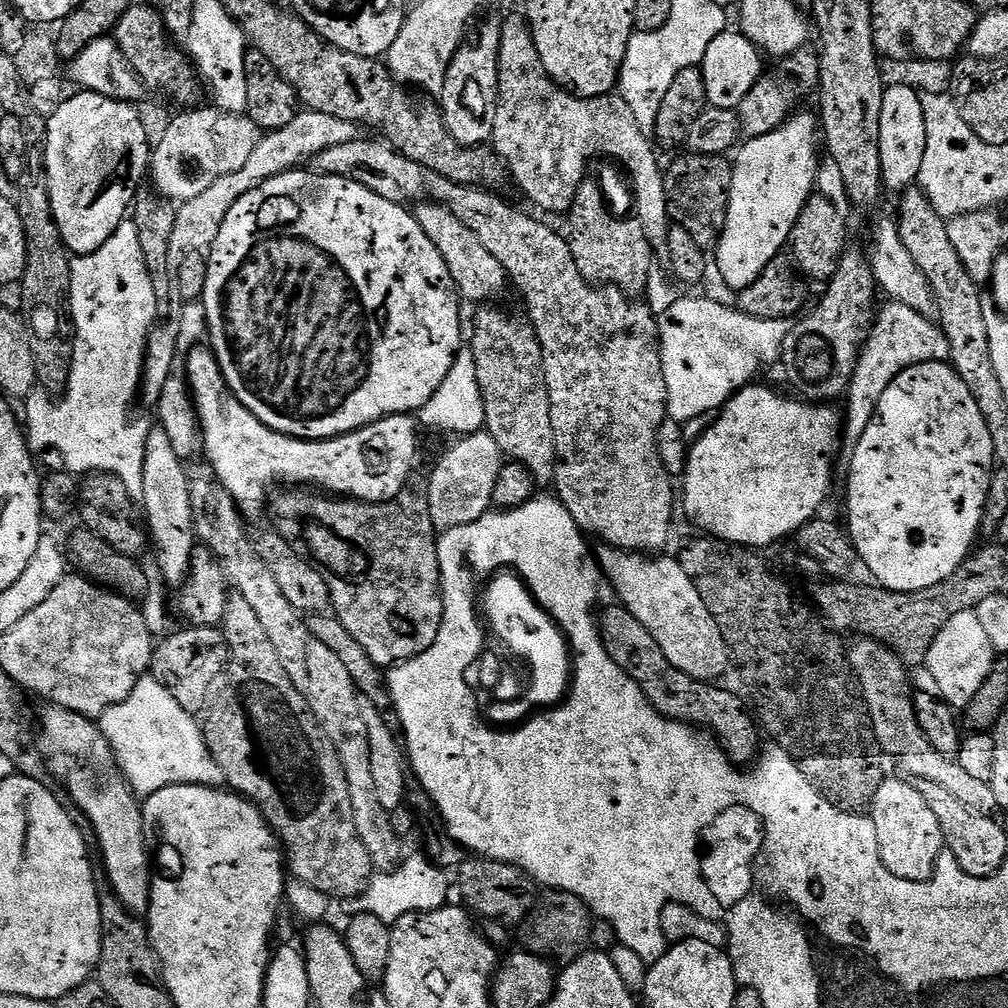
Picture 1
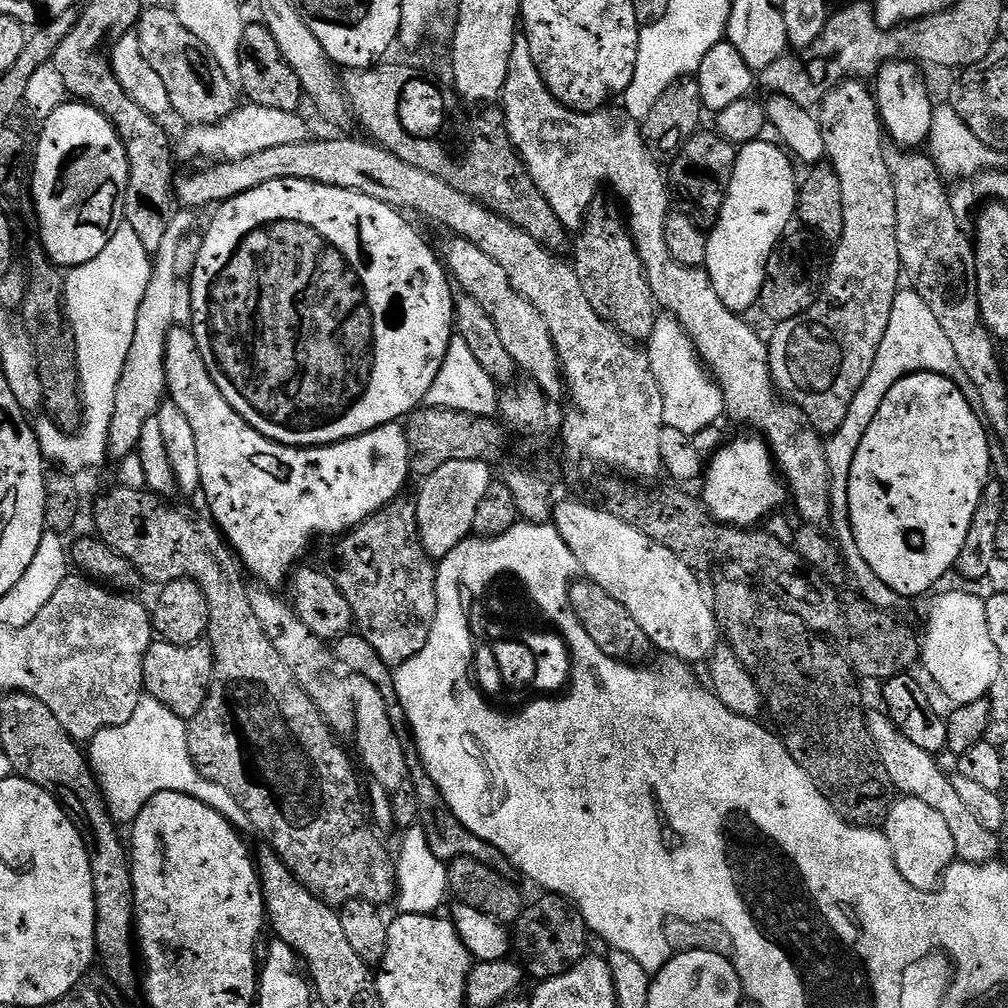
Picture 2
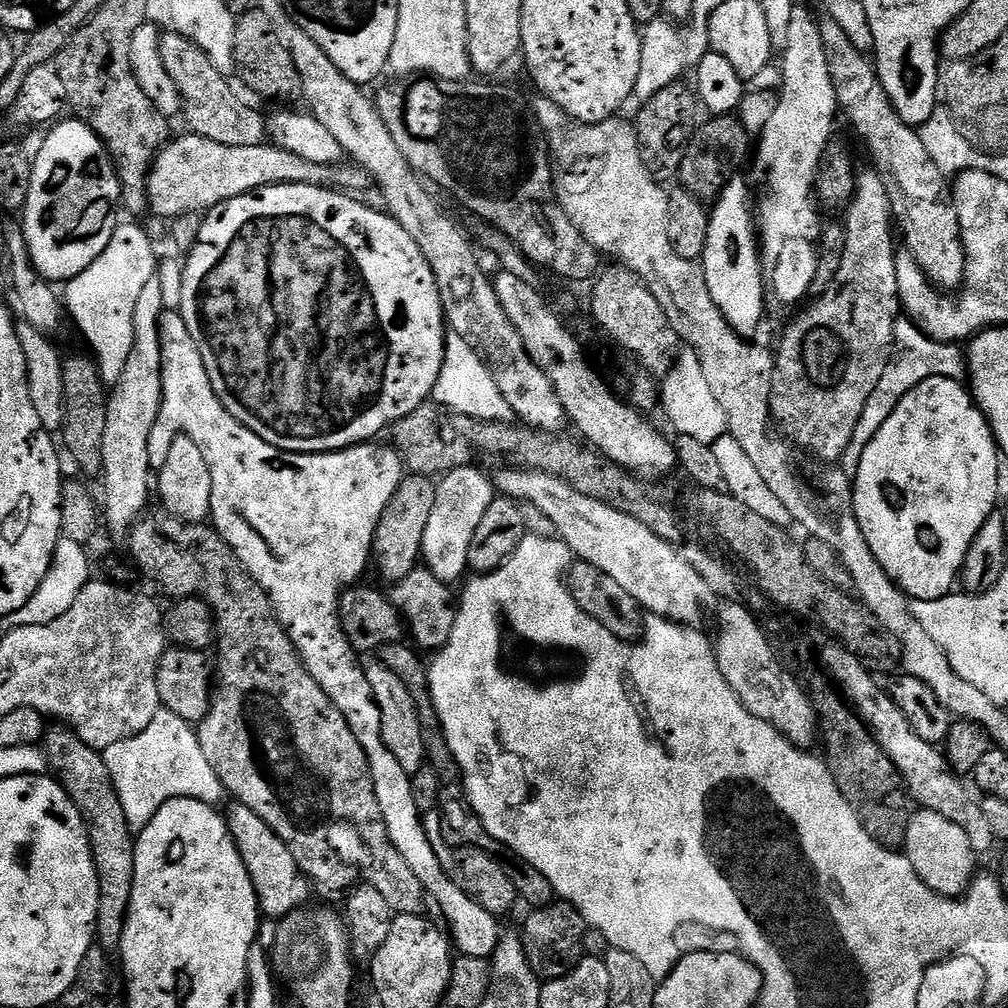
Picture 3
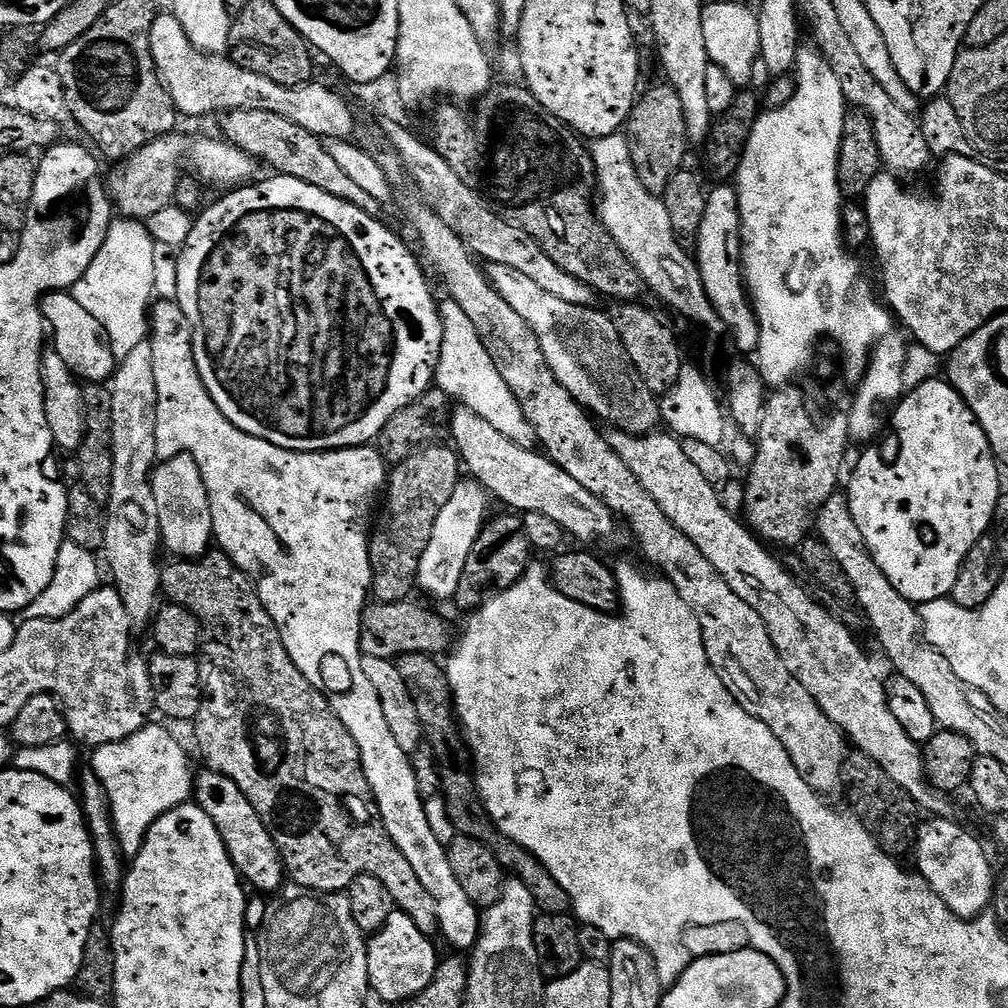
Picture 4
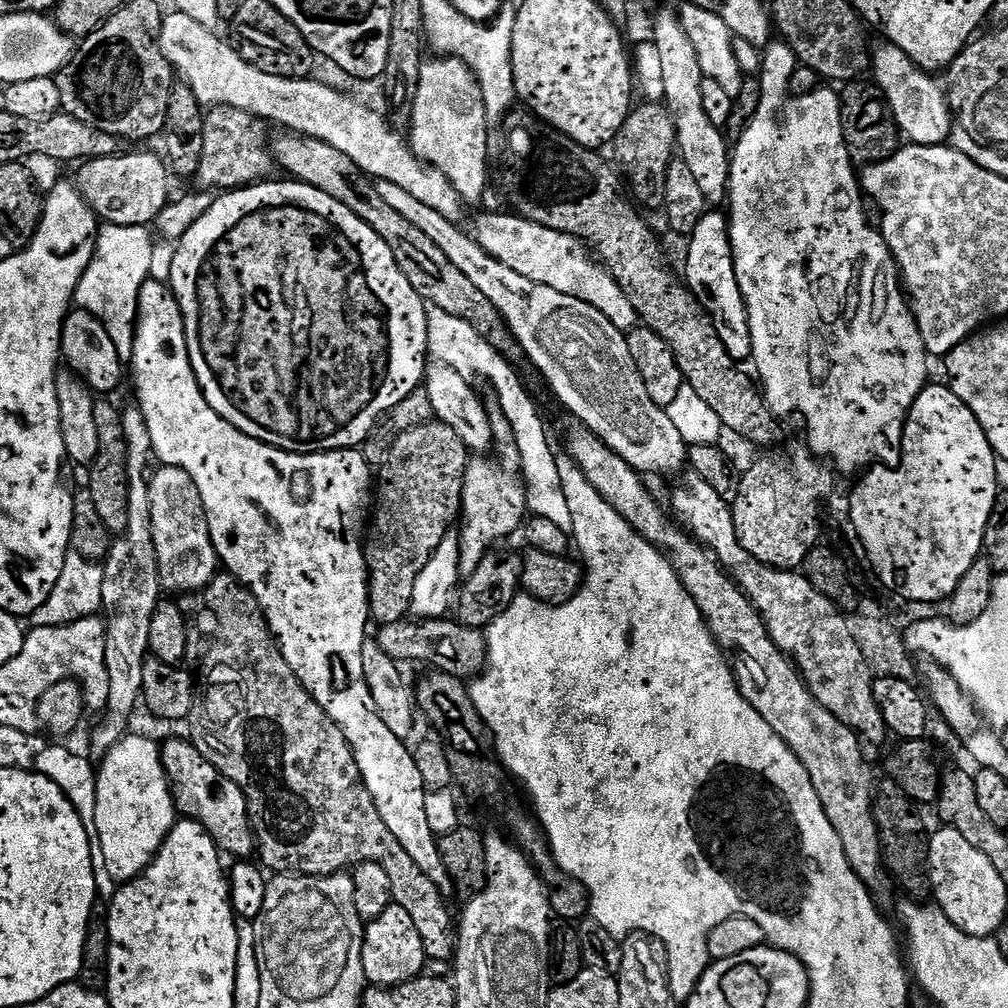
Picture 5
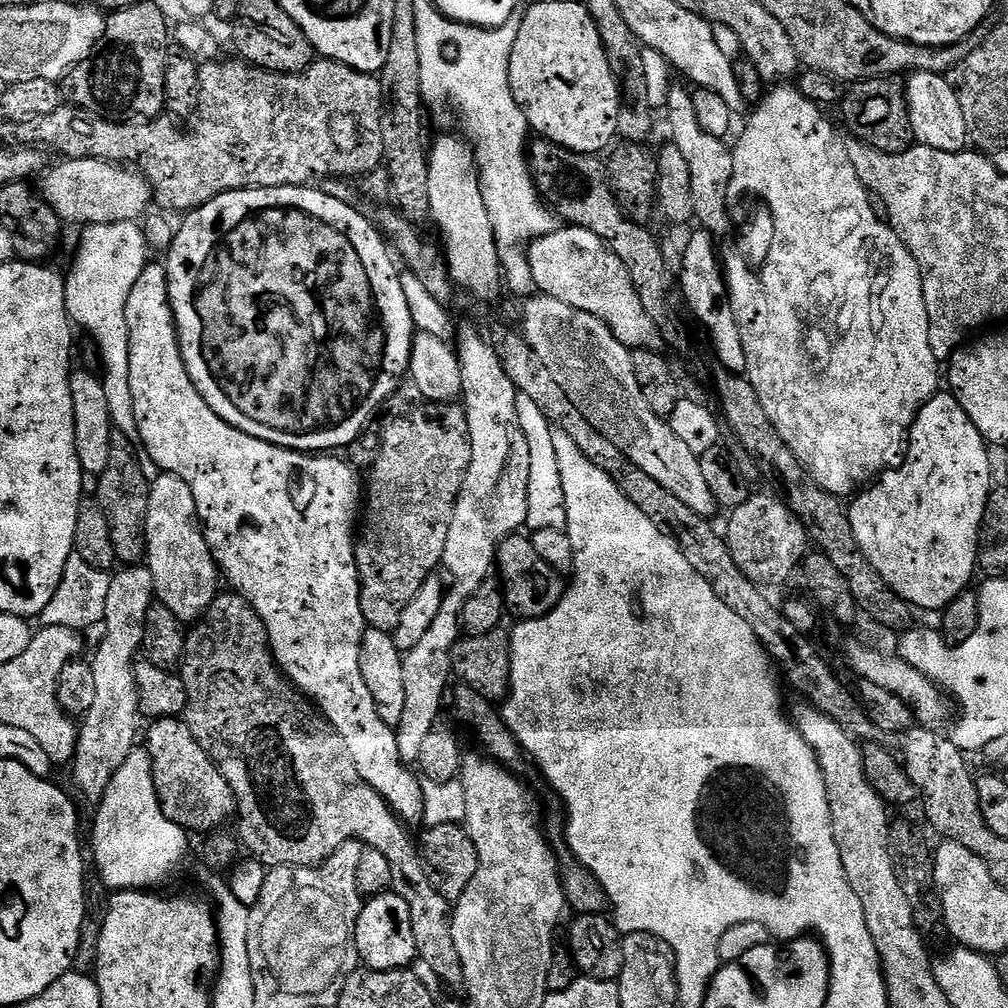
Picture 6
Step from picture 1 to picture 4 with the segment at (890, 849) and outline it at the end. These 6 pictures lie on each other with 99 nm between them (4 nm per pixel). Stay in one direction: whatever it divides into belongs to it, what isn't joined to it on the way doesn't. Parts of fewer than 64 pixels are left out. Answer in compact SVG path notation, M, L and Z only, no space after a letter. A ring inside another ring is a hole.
M928 818L919 825L914 845L915 867L924 881L964 920L985 915L994 900L994 872L984 848L956 820Z

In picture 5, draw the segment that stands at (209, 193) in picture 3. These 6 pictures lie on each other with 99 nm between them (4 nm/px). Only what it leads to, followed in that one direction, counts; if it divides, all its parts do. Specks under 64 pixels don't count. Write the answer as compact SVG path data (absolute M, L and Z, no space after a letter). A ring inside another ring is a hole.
M128 152L115 156L100 156L97 160L86 160L79 165L80 173L74 177L74 183L80 189L82 198L95 210L97 217L104 224L118 226L145 226L155 221L159 212L170 203L168 196L168 178L170 179L169 165L152 152Z

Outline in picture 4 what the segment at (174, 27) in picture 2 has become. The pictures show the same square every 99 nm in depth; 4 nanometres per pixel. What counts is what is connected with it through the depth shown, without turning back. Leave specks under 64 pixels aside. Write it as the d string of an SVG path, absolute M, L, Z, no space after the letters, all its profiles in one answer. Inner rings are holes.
M234 110L223 113L219 120L220 128L224 131L223 139L227 143L250 154L261 165L269 164L273 173L298 178L298 182L306 182L310 186L318 186L318 190L326 190L326 194L334 194L334 198L342 198L371 216L381 215L380 203L370 198L366 190L358 187L339 169L338 162L330 158L327 145L321 137L310 134L310 130L302 130L298 122L290 122L290 118L282 118L282 114L270 114L270 110Z

